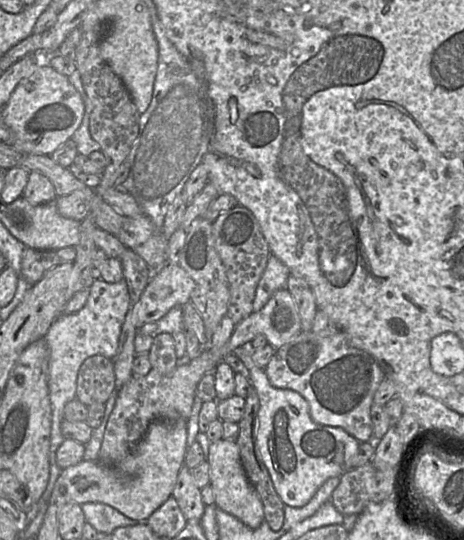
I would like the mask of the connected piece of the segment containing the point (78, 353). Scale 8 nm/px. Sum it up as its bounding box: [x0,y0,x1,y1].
[39,278,134,510]

